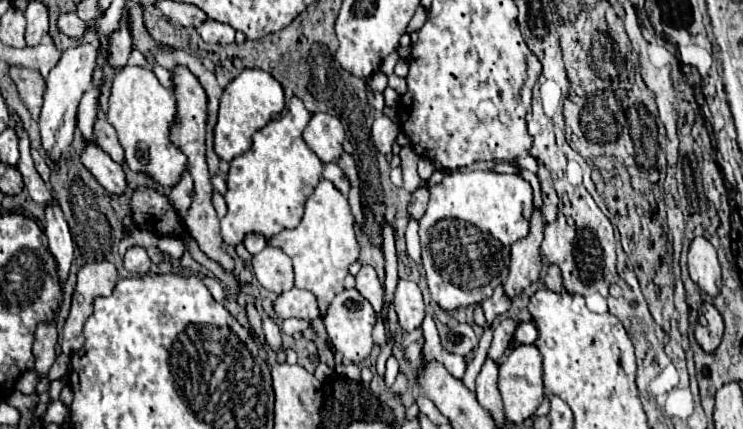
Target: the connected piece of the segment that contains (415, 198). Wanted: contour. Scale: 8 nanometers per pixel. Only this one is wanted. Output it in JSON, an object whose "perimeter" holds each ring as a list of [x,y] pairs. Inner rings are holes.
{"perimeter":[[[420,186],[414,194],[412,194],[412,200],[410,200],[410,206],[408,206],[408,214],[414,216],[416,220],[422,218],[424,210],[426,210],[426,204],[428,204],[428,198],[430,198],[430,186]]]}

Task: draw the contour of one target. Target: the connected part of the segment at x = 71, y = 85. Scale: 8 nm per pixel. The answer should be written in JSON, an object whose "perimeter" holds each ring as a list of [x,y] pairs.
{"perimeter":[[[78,44],[74,48],[68,48],[62,52],[58,64],[50,70],[50,74],[46,78],[44,106],[42,106],[42,114],[40,114],[40,136],[42,136],[42,148],[46,150],[46,156],[54,164],[58,164],[62,152],[72,144],[78,102],[84,96],[84,92],[90,90],[90,86],[92,86],[96,56],[98,56],[98,48],[94,44]]]}

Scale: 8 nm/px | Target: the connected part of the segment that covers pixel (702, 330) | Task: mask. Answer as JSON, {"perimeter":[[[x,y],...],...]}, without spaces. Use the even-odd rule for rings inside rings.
{"perimeter":[[[702,302],[700,320],[694,328],[694,336],[696,336],[698,344],[704,348],[704,352],[714,352],[718,348],[718,344],[722,340],[722,332],[724,332],[722,316],[710,302]],[[700,320],[704,320],[706,324],[700,324]]]}

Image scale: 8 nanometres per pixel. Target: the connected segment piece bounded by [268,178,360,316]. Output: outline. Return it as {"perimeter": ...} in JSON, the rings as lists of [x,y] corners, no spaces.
{"perimeter":[[[322,178],[314,194],[306,200],[302,222],[294,230],[282,230],[274,234],[274,238],[268,238],[268,246],[276,246],[290,256],[294,266],[294,286],[310,290],[324,316],[332,298],[344,290],[348,266],[356,262],[360,254],[360,244],[354,232],[354,214],[346,196],[342,196],[332,182]]]}

